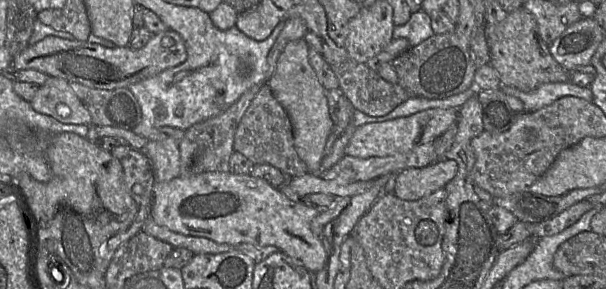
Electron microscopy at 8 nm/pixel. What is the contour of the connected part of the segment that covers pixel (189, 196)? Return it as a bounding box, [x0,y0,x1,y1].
[151,172,326,273]

